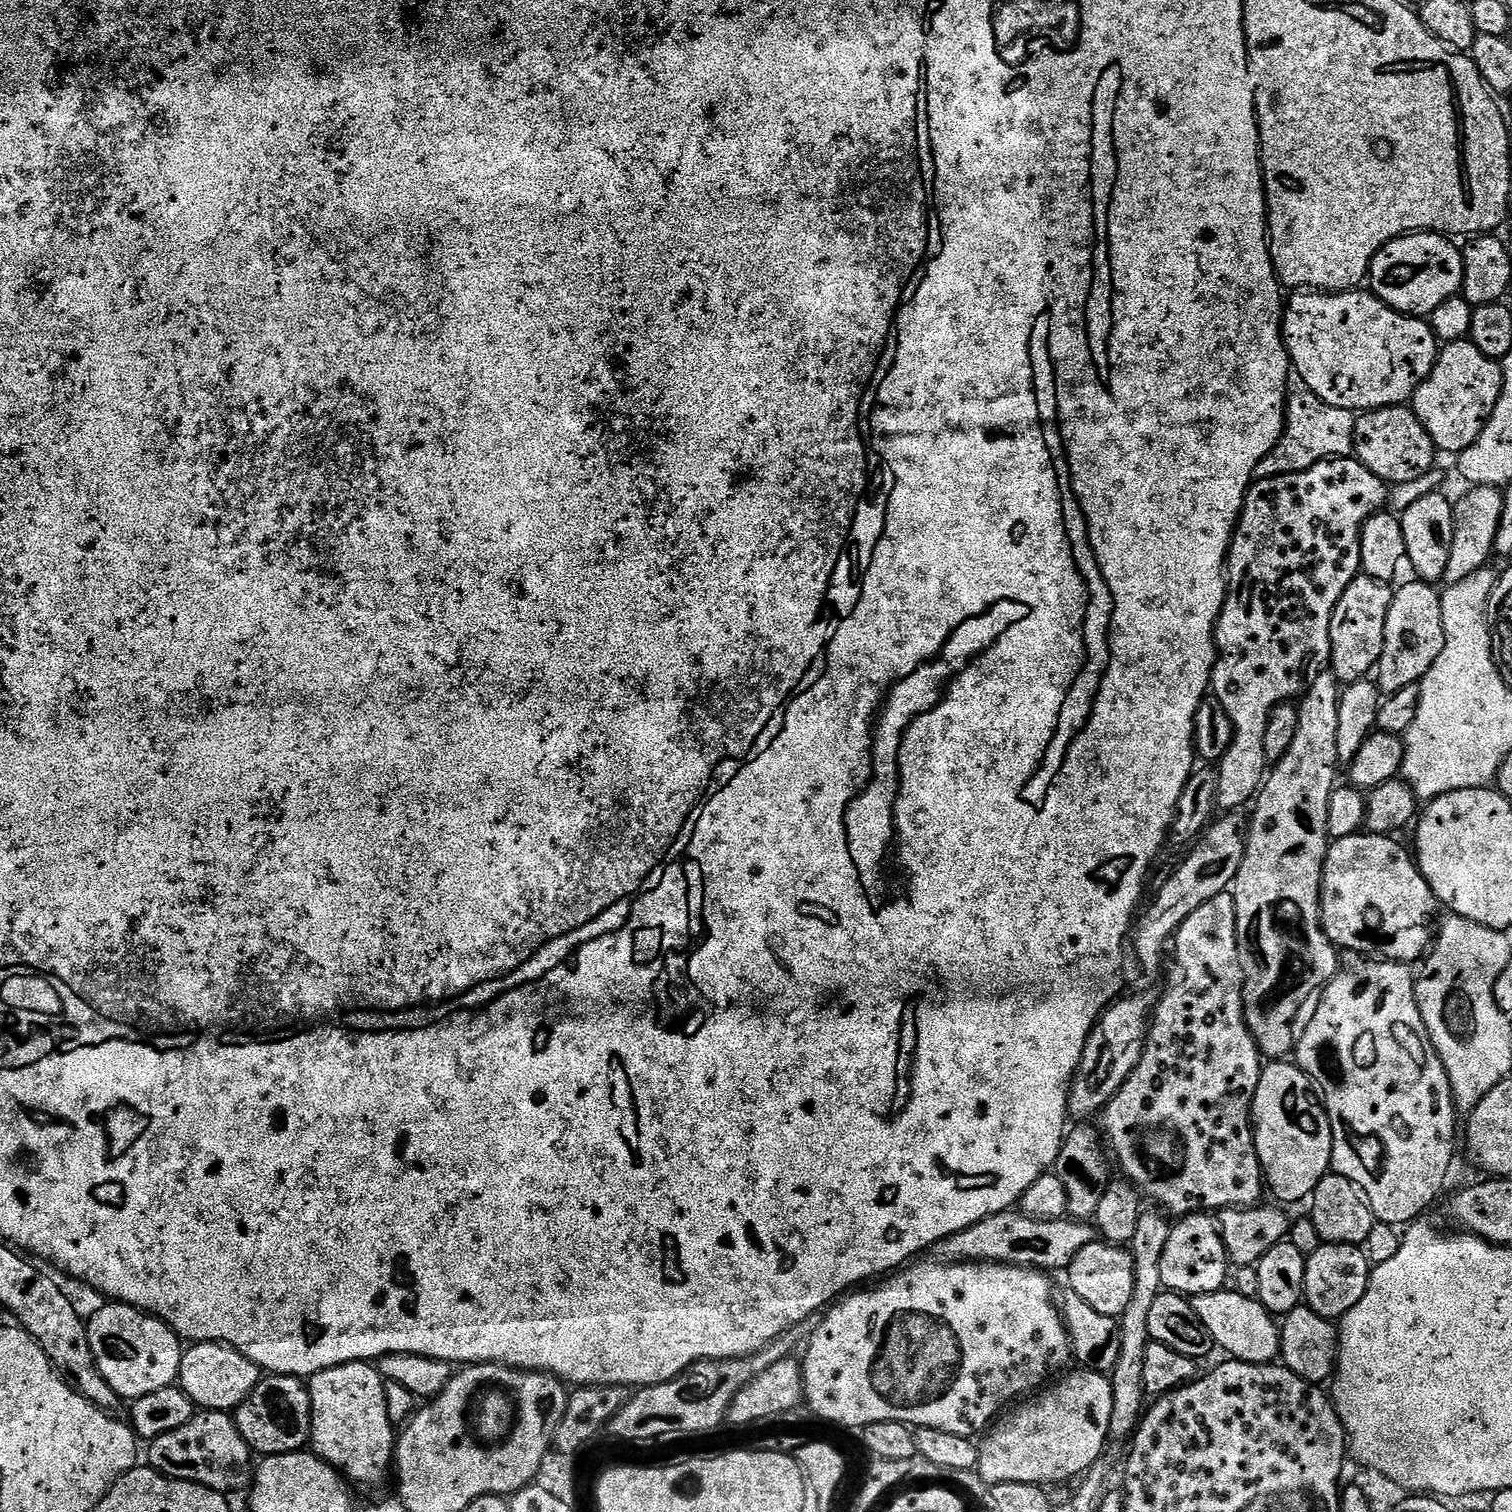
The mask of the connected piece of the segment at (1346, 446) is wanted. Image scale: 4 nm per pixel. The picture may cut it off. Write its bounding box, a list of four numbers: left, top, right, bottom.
[1256,391,1357,480]

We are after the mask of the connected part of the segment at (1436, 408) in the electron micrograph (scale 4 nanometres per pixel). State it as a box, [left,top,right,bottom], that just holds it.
[1410,338,1504,454]

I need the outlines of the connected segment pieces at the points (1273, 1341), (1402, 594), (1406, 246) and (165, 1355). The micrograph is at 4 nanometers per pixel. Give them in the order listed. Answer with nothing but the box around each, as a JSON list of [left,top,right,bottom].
[[1190,1290,1280,1364],[1374,578,1444,694],[1368,232,1464,318],[87,1302,184,1402]]

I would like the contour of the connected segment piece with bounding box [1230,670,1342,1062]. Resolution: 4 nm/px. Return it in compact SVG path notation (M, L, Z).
M1324 670L1313 680L1312 685L1299 701L1298 734L1294 734L1294 742L1290 742L1290 750L1286 750L1286 754L1280 759L1280 763L1267 773L1258 795L1255 797L1254 805L1256 804L1256 809L1252 812L1252 829L1247 829L1242 866L1238 870L1234 887L1230 892L1232 903L1236 905L1236 947L1242 953L1246 964L1248 960L1247 976L1244 982L1244 1023L1247 1024L1256 1047L1260 1049L1261 1057L1267 1058L1272 1062L1287 1057L1284 1055L1287 1052L1289 1055L1293 1051L1294 1032L1292 1036L1292 1023L1295 1022L1296 1015L1300 1012L1300 1007L1312 995L1313 999L1328 981L1334 979L1338 971L1338 963L1336 964L1338 949L1328 939L1328 935L1324 933L1323 928L1320 927L1320 879L1324 873L1324 859L1328 853L1328 845L1330 843L1328 835L1328 803L1338 784L1338 781L1336 781L1336 768L1338 769L1338 706L1340 705L1341 691L1341 685L1336 677L1332 675L1331 671Z

